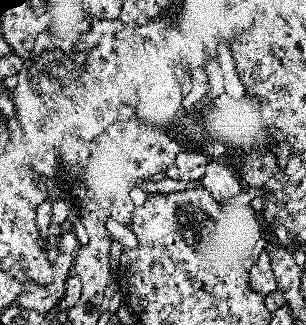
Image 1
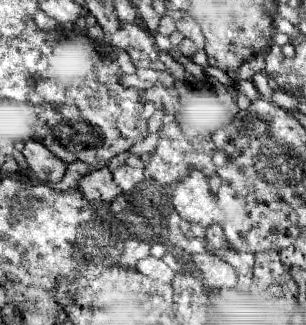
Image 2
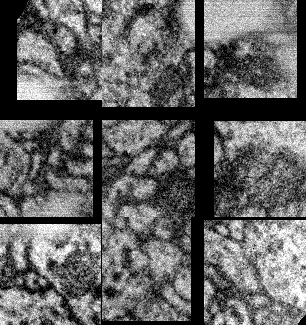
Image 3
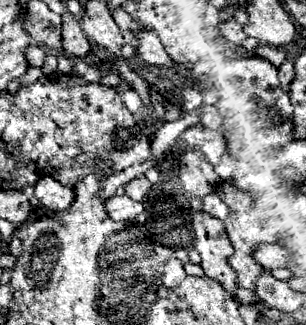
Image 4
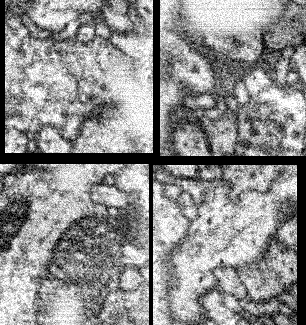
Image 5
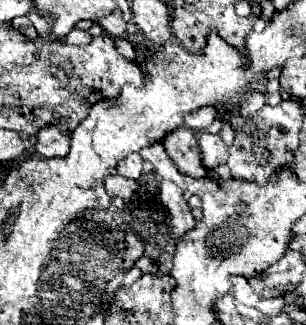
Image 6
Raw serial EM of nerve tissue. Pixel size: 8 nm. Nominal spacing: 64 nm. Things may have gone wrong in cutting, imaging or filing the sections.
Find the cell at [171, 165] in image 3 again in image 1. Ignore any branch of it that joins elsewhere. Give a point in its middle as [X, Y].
[190, 165]

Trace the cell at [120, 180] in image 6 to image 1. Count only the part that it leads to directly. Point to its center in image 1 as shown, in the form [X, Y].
[224, 184]

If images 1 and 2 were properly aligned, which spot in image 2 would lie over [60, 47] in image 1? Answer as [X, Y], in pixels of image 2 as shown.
[297, 191]

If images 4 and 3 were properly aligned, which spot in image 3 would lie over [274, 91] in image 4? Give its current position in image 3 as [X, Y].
[53, 270]

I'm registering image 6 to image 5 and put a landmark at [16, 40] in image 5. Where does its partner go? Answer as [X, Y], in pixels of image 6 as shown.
[12, 43]

